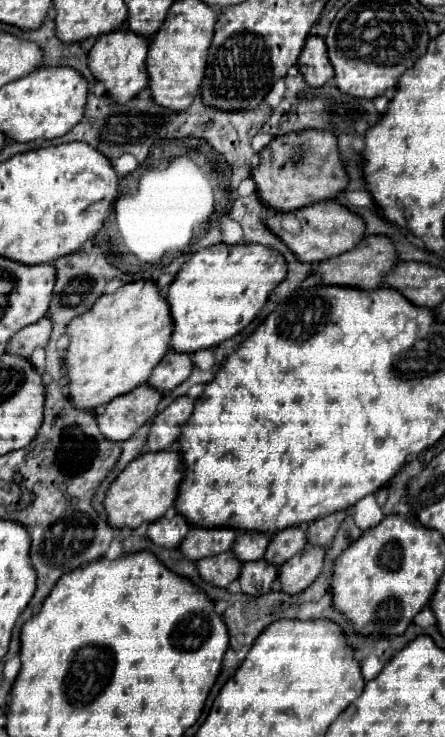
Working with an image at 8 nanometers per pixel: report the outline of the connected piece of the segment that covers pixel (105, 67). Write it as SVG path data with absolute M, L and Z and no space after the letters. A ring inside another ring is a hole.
M122 28L122 30L114 30L114 32L108 32L108 34L102 34L96 40L96 44L92 46L88 66L94 72L94 76L100 82L104 82L108 94L118 104L124 104L126 100L134 98L150 82L150 76L148 76L148 70L146 70L148 44L150 44L148 38L144 38L140 34L134 34L128 28Z

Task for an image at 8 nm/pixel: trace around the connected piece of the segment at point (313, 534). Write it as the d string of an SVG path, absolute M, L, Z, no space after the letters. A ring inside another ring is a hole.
M334 512L332 516L324 516L320 520L314 520L308 524L308 542L318 544L318 546L330 546L342 520L346 518L346 512Z

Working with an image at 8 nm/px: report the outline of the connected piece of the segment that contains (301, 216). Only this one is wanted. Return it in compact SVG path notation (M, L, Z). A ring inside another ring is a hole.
M338 200L316 202L294 212L270 212L266 222L272 228L272 232L276 232L286 242L286 246L298 256L300 262L310 264L318 264L322 260L348 252L348 248L354 248L366 232L364 218L348 210Z

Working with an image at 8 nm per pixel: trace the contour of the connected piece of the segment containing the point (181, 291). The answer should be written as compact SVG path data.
M214 244L198 250L192 258L180 268L176 274L166 298L170 302L170 312L174 320L172 348L178 352L196 352L202 348L212 348L232 336L236 336L242 328L246 328L254 316L260 312L270 292L286 278L288 264L280 252L272 252L272 248L260 248L260 244Z

